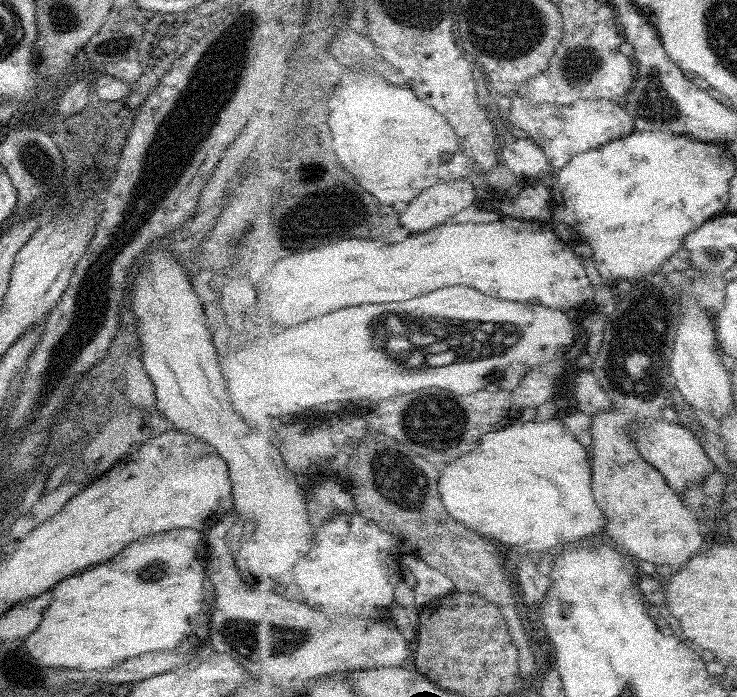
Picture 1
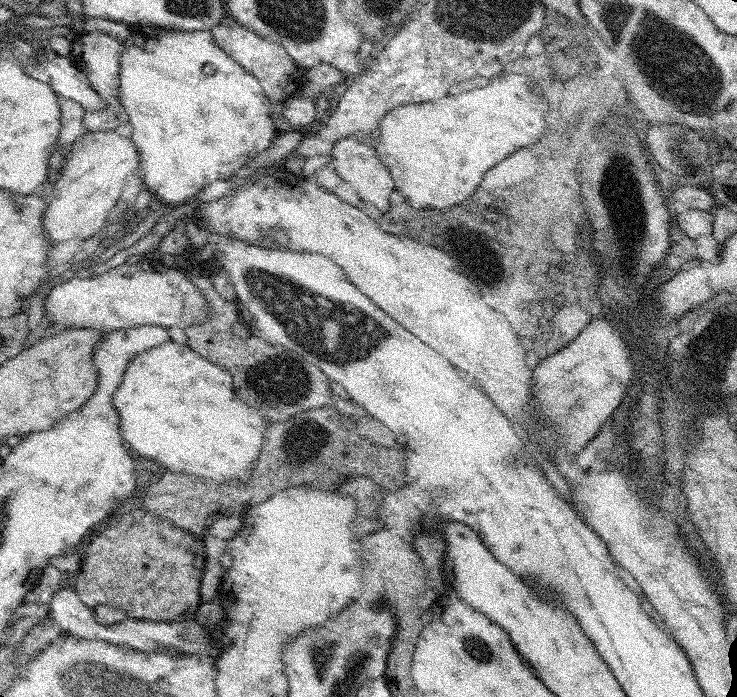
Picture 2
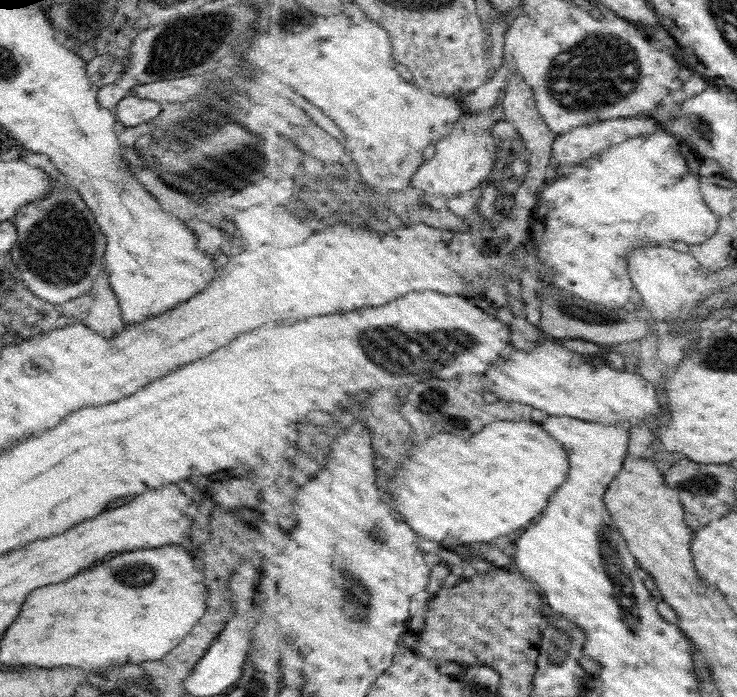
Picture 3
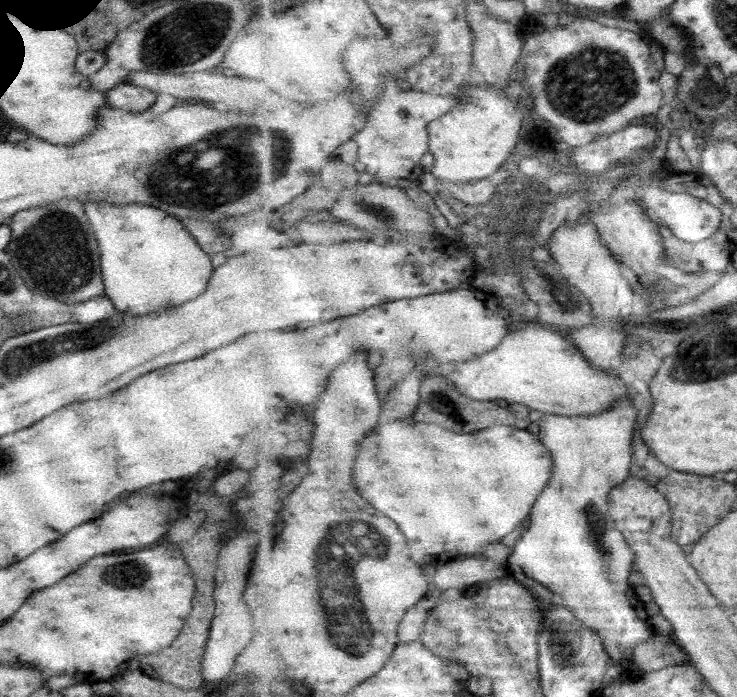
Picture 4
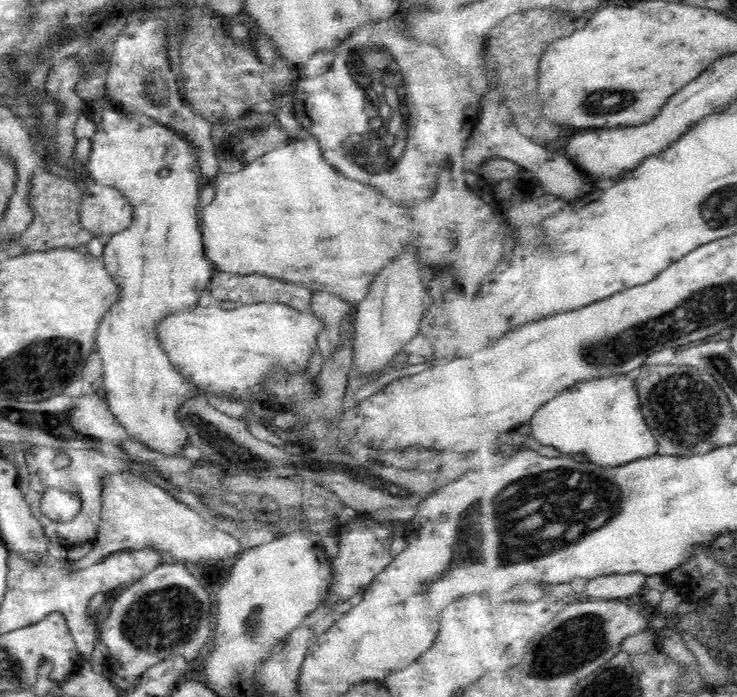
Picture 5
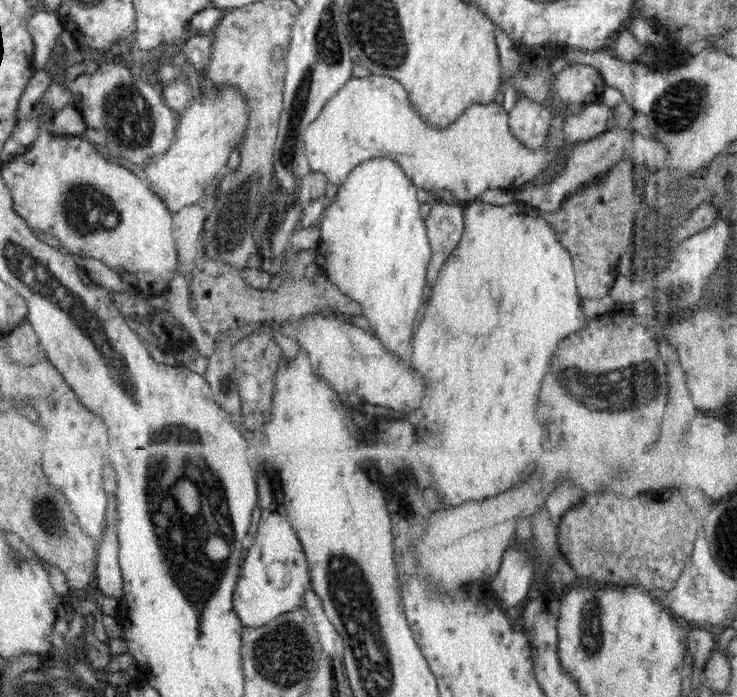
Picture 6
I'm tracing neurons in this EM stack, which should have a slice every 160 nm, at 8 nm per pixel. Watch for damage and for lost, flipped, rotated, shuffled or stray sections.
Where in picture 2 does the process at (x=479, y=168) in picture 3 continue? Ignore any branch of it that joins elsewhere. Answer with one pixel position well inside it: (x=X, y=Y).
(x=352, y=159)

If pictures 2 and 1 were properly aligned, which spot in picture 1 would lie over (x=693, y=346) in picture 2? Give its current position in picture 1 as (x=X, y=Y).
(x=74, y=209)

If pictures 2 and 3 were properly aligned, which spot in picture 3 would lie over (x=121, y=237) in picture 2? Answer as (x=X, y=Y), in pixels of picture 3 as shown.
(x=634, y=349)

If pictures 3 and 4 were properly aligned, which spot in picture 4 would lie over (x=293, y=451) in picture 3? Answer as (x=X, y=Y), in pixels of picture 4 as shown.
(x=287, y=449)

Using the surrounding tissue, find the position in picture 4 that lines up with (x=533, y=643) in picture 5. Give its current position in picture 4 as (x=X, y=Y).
(x=228, y=42)

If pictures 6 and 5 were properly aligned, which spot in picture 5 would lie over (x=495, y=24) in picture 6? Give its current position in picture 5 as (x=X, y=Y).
(x=33, y=253)

